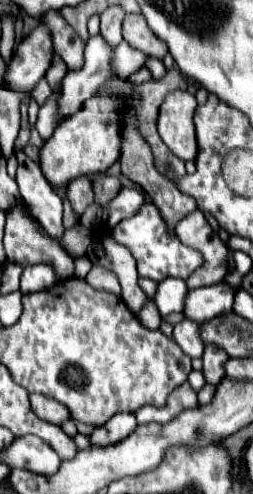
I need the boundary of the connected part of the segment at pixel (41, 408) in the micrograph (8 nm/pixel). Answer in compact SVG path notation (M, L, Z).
M30 395L30 405L32 405L32 411L44 419L44 421L50 421L50 423L64 423L70 419L70 411L68 407L64 407L62 403L58 401L52 401L44 395Z

